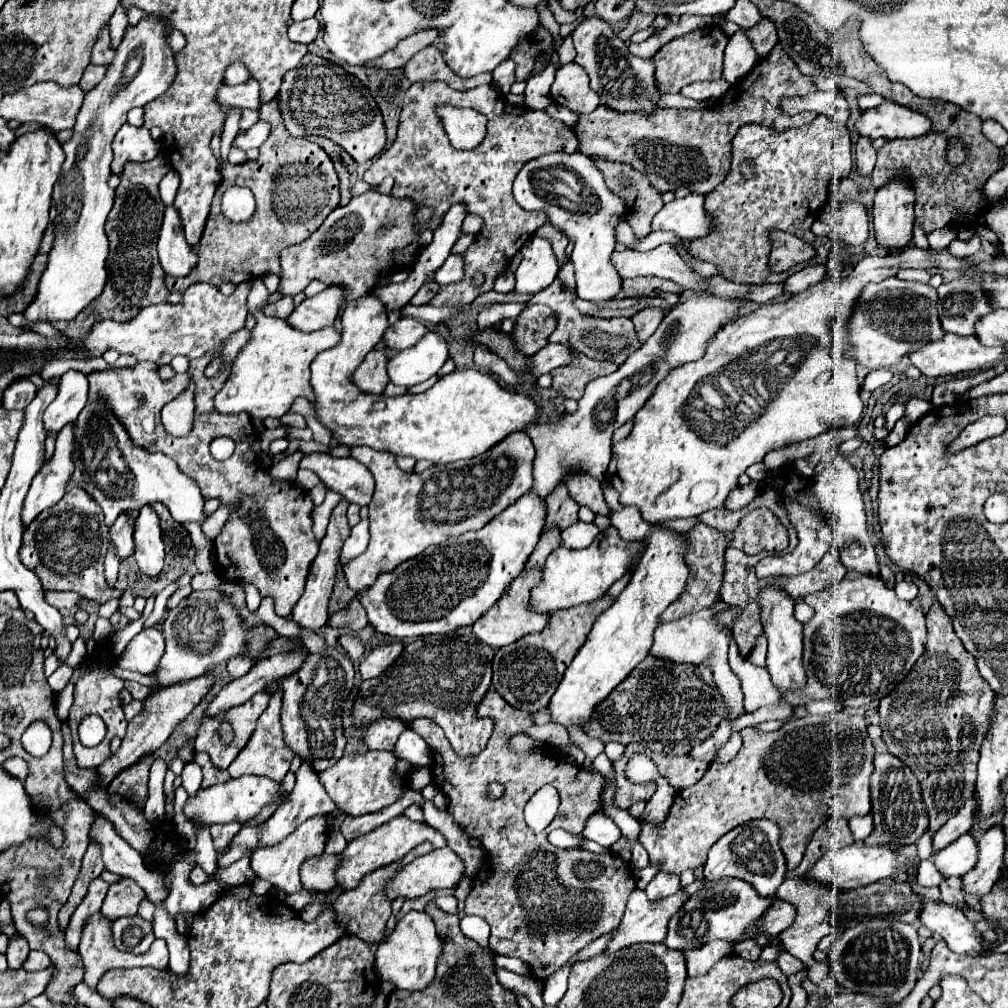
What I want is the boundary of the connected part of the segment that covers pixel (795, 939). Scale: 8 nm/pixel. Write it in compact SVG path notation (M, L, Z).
M793 877L793 879L785 879L781 883L777 897L797 905L795 923L789 929L785 929L783 933L779 933L779 939L793 957L797 957L805 963L808 969L808 978L816 985L828 977L833 977L828 963L813 961L813 953L825 935L843 933L849 927L855 927L859 923L873 921L873 919L913 923L913 921L917 921L915 917L919 913L917 895L905 883L901 883L901 885L899 883L893 883L893 885L873 883L873 885L863 885L861 889L833 893L833 889L829 885L821 885L819 881L813 881L809 877Z

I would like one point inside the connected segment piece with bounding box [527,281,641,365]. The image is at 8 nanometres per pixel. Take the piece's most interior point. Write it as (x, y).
(612, 339)

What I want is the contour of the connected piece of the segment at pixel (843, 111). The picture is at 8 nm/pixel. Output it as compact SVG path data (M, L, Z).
M817 91L803 97L783 99L781 107L786 115L795 115L813 109L818 114L829 115L835 123L847 123L851 111L845 97L839 91Z

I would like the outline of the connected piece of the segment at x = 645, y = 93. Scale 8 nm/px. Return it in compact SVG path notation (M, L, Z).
M587 17L577 25L571 37L575 41L575 51L577 51L575 63L579 63L587 71L591 79L591 87L601 97L601 105L607 105L621 113L625 111L653 113L657 109L657 105L653 105L653 99L659 97L653 79L653 63L649 59L633 57L625 41L621 41L615 35L609 23L601 21L599 17Z

